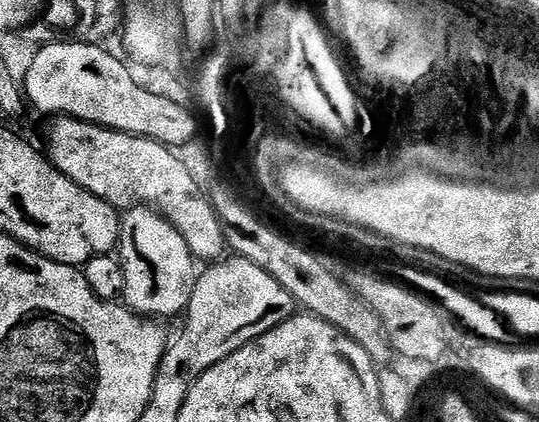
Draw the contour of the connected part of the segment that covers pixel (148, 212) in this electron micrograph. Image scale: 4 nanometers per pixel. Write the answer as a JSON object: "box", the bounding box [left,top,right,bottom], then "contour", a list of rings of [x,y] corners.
{"box":[117,205,197,321],"contour":[[[144,205],[132,207],[122,216],[117,258],[125,273],[121,299],[130,311],[159,321],[186,312],[195,288],[197,260],[185,237],[158,210]]]}

